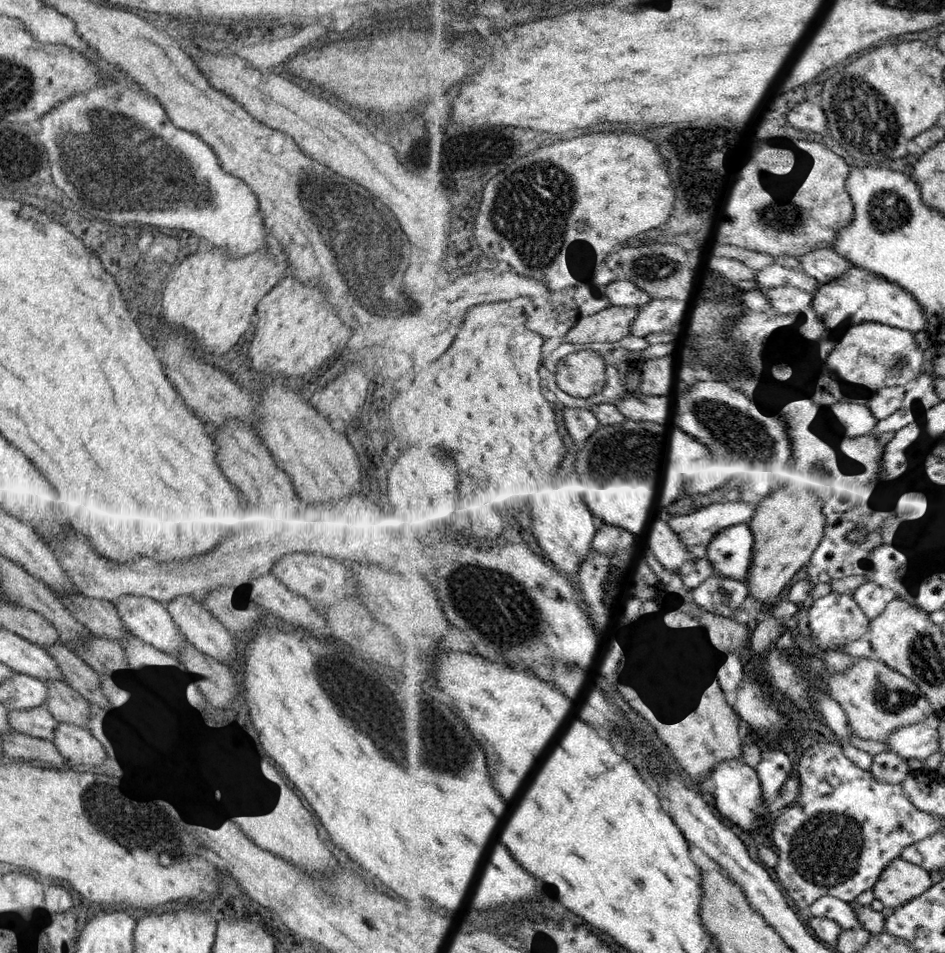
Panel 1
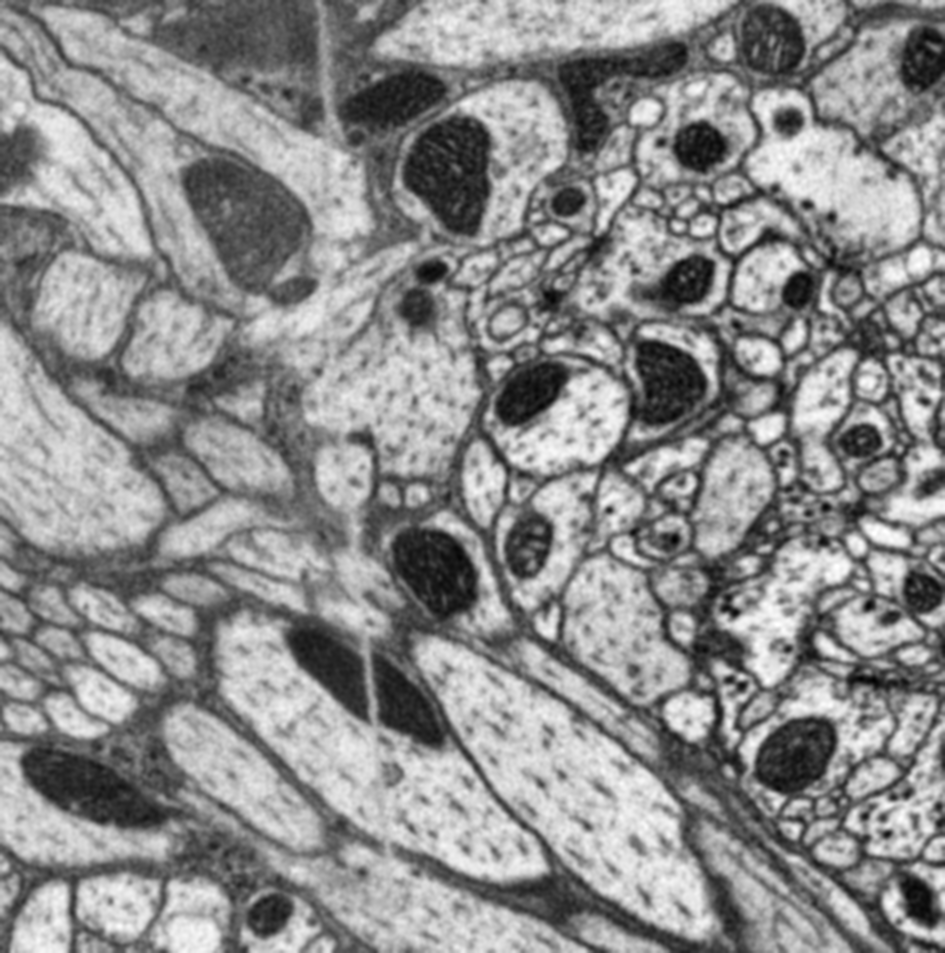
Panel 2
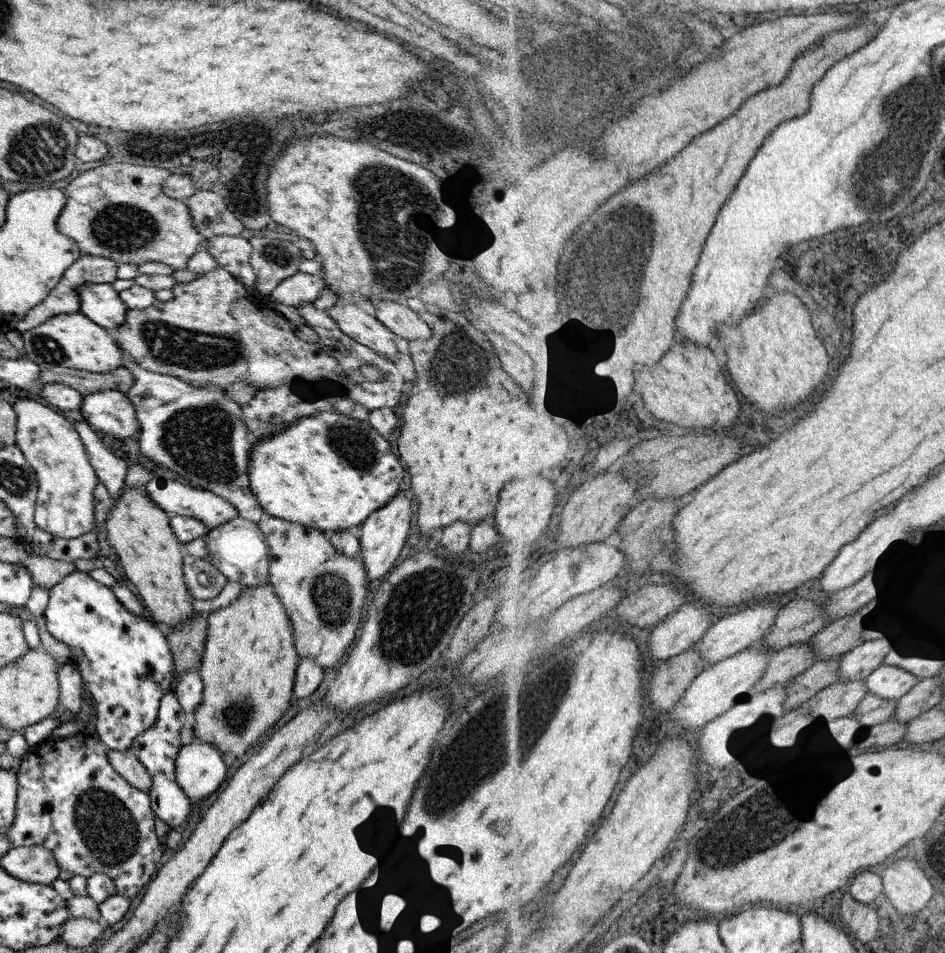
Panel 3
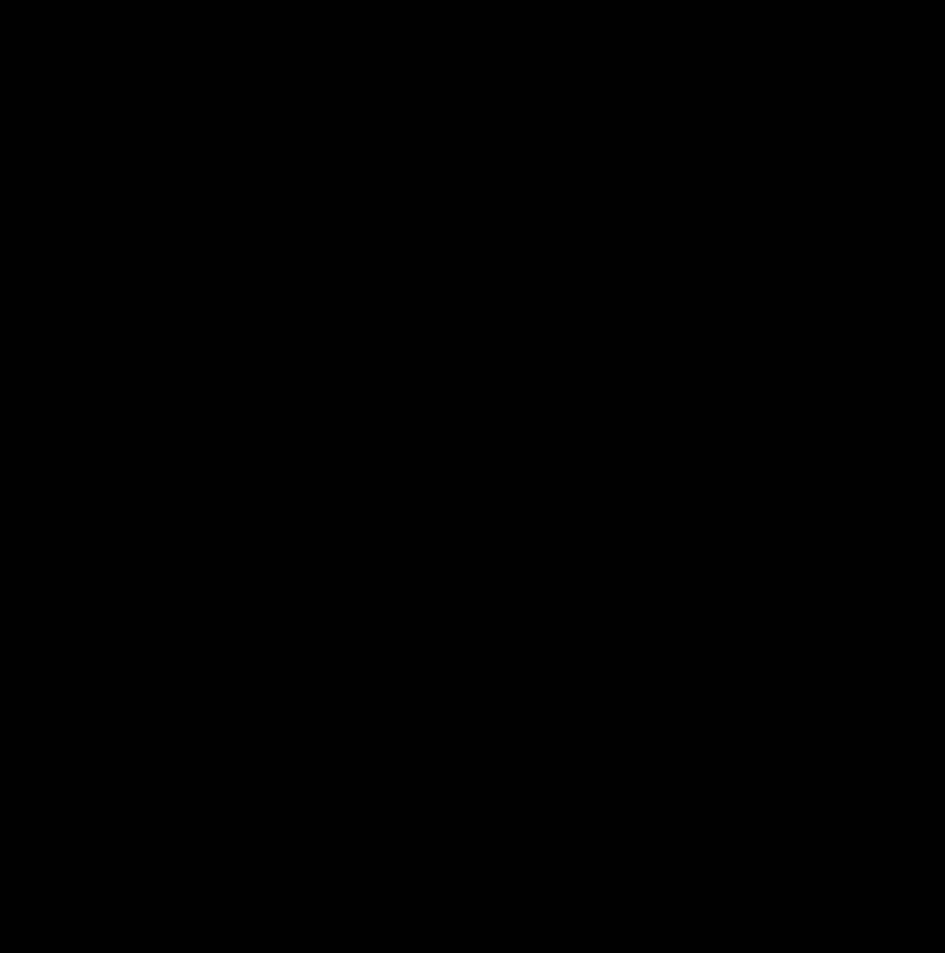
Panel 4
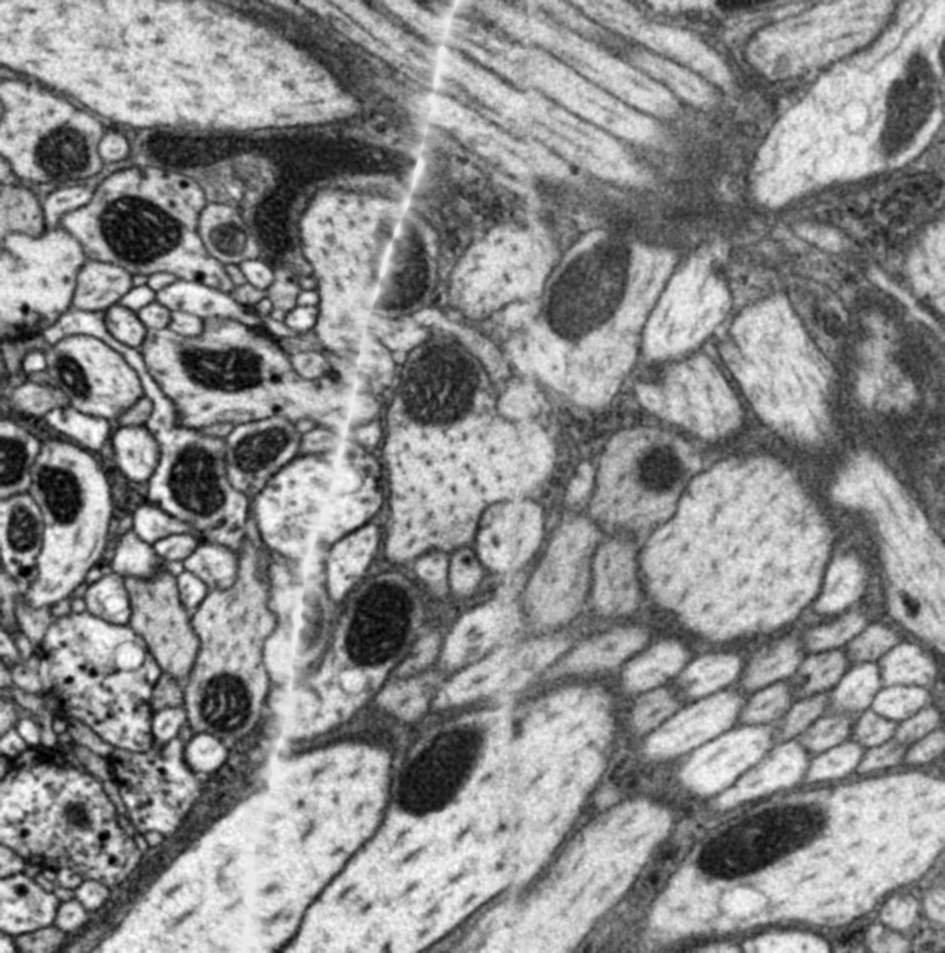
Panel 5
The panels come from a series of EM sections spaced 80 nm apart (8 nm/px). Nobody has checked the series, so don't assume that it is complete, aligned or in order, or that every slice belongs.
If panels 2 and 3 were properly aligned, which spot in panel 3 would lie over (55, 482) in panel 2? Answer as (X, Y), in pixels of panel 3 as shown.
(807, 499)

